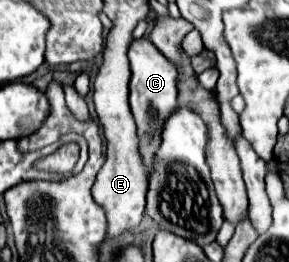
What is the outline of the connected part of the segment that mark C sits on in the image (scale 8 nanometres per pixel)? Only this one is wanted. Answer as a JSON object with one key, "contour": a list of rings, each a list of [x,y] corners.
{"contour":[[[146,38],[130,42],[128,60],[130,60],[130,70],[132,70],[132,78],[130,78],[130,108],[132,108],[132,114],[134,114],[136,126],[138,126],[140,154],[144,158],[144,166],[150,172],[152,156],[158,150],[158,144],[160,144],[160,126],[178,108],[176,70],[174,70],[174,66],[170,66],[170,62]]]}

